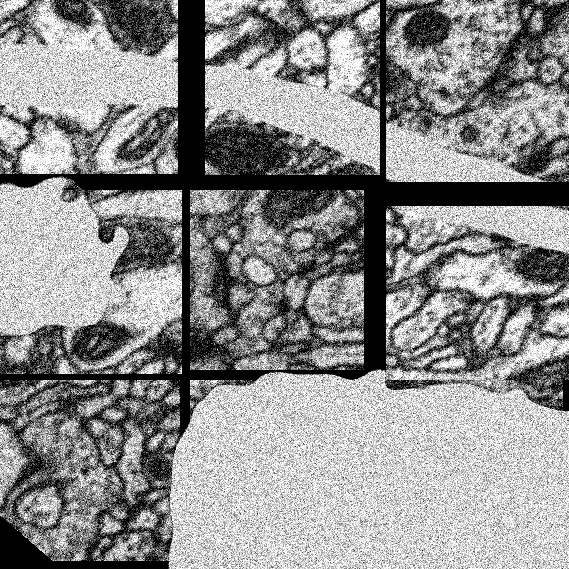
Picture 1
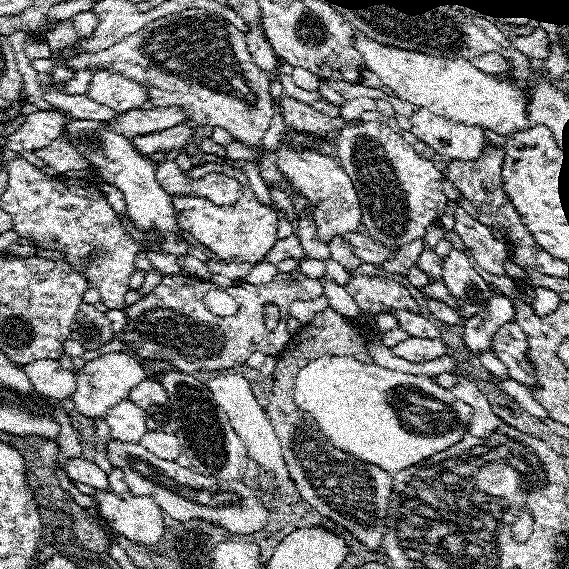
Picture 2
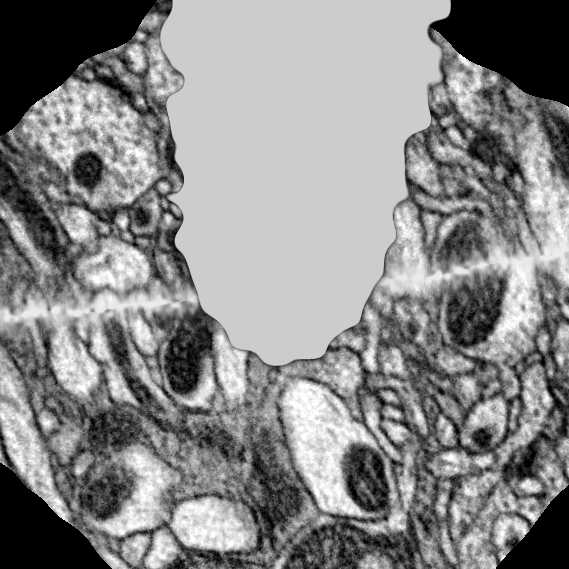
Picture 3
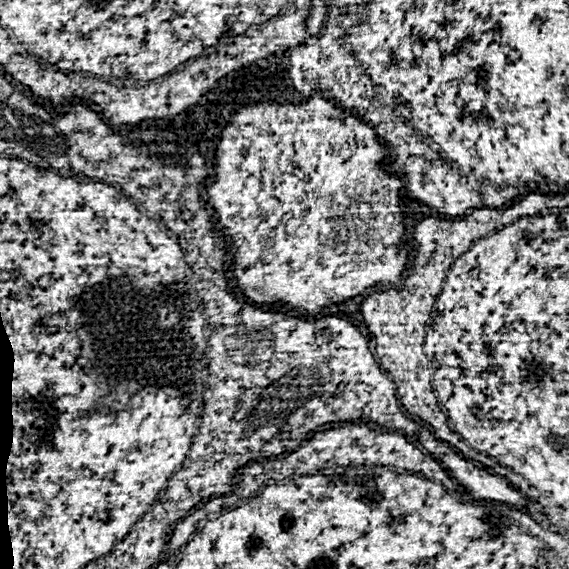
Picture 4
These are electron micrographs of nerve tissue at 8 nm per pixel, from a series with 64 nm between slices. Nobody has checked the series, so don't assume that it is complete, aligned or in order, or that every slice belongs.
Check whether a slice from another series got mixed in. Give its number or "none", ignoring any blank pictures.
4

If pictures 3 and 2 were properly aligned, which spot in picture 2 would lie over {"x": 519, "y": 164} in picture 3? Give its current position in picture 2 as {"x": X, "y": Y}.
{"x": 360, "y": 63}

